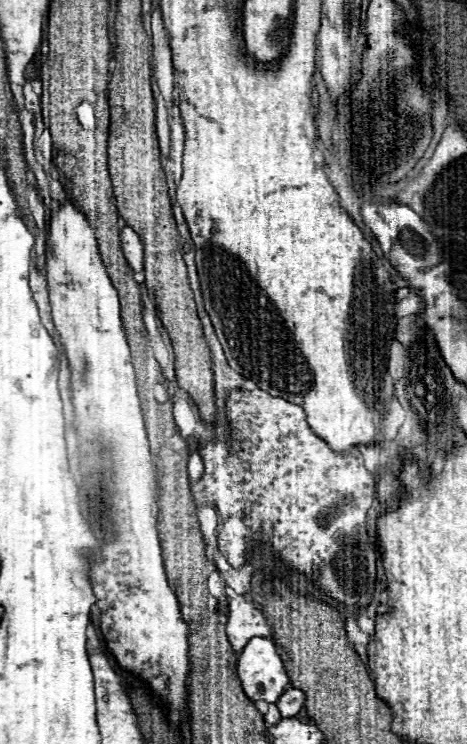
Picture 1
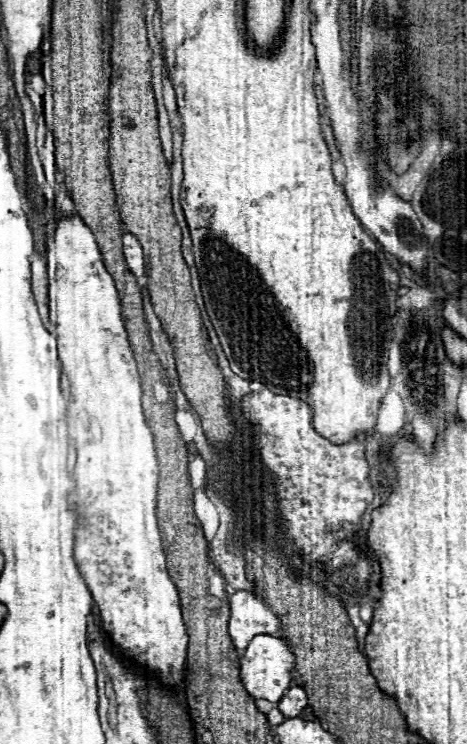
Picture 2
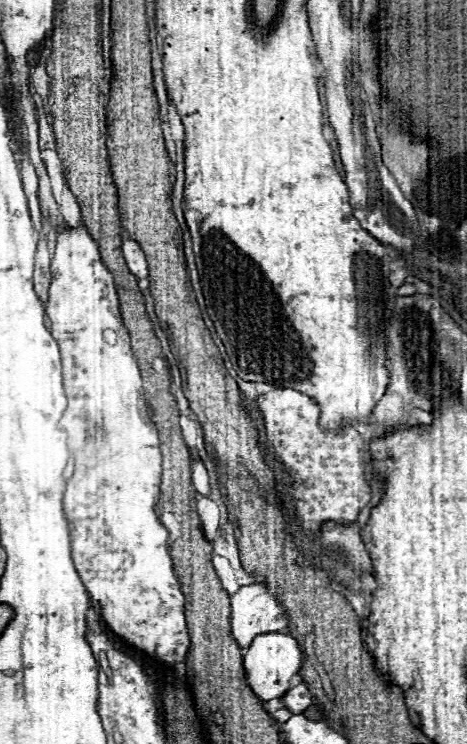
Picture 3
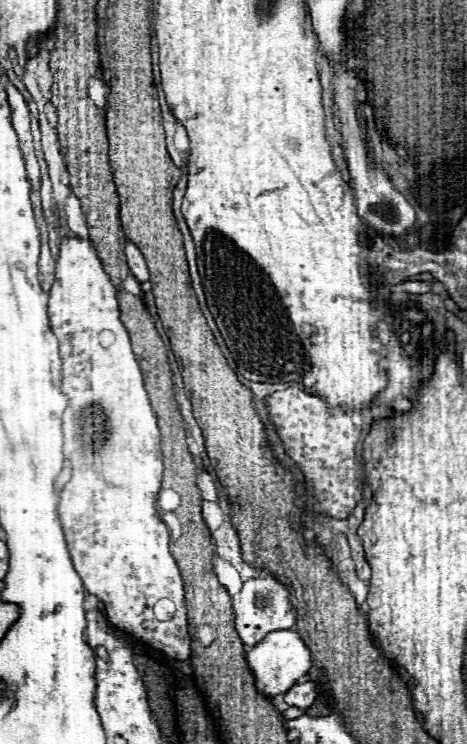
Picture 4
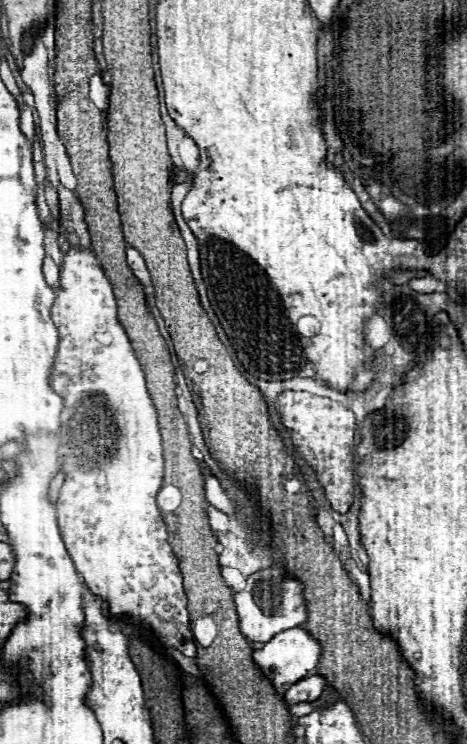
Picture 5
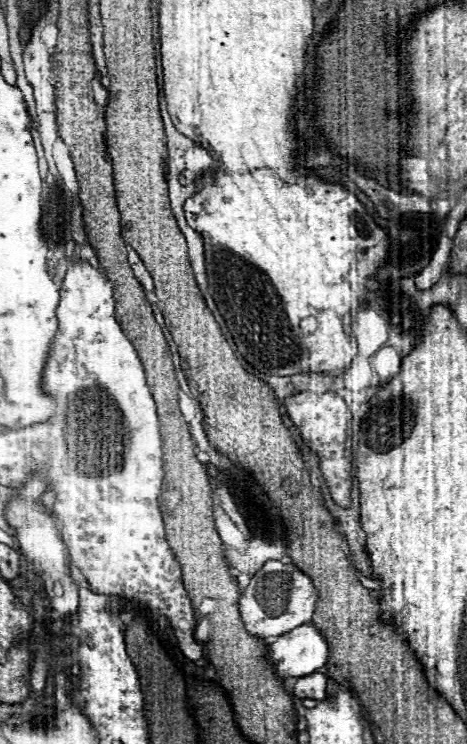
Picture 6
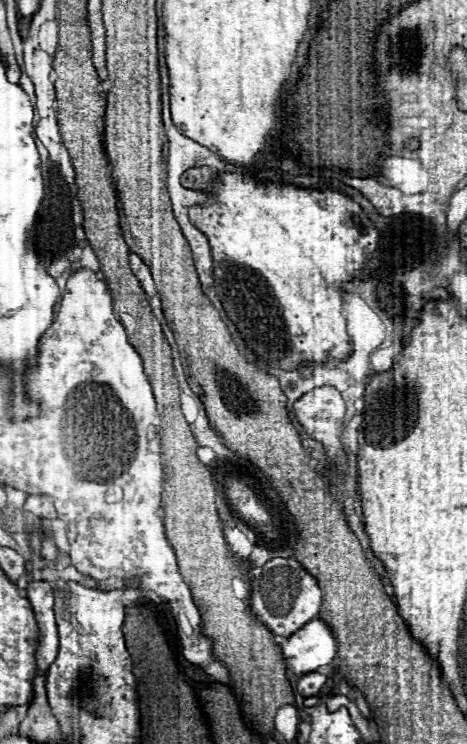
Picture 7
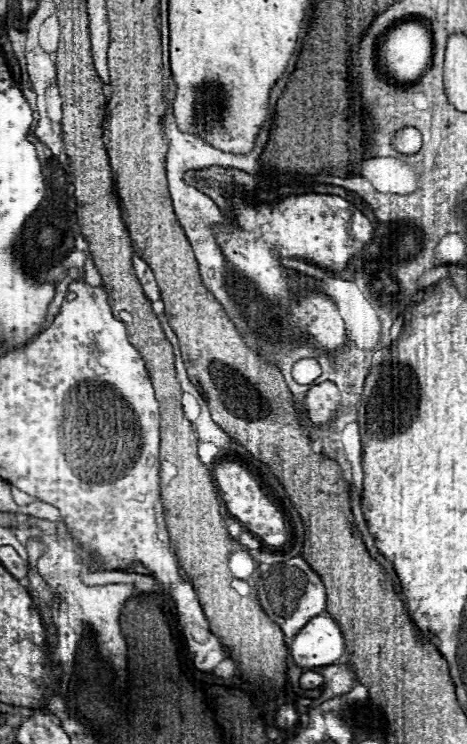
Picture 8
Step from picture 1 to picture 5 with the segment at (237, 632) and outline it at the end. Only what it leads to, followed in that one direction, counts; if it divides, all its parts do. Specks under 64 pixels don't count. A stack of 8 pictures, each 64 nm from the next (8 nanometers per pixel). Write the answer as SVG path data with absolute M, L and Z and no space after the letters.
M272 564L264 570L248 576L246 588L234 596L240 630L250 642L268 642L282 630L296 628L308 620L308 608L304 604L304 584L286 572L284 566Z

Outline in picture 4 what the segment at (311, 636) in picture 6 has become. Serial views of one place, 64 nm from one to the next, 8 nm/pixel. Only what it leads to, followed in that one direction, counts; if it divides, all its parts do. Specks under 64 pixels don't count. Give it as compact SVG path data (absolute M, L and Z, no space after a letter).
M294 630L270 632L262 642L258 642L252 650L248 650L246 658L248 658L250 670L254 672L258 690L270 698L274 698L280 692L290 690L294 686L294 682L298 678L306 676L308 670L312 668L312 652L310 652L308 644L304 642L304 638Z

